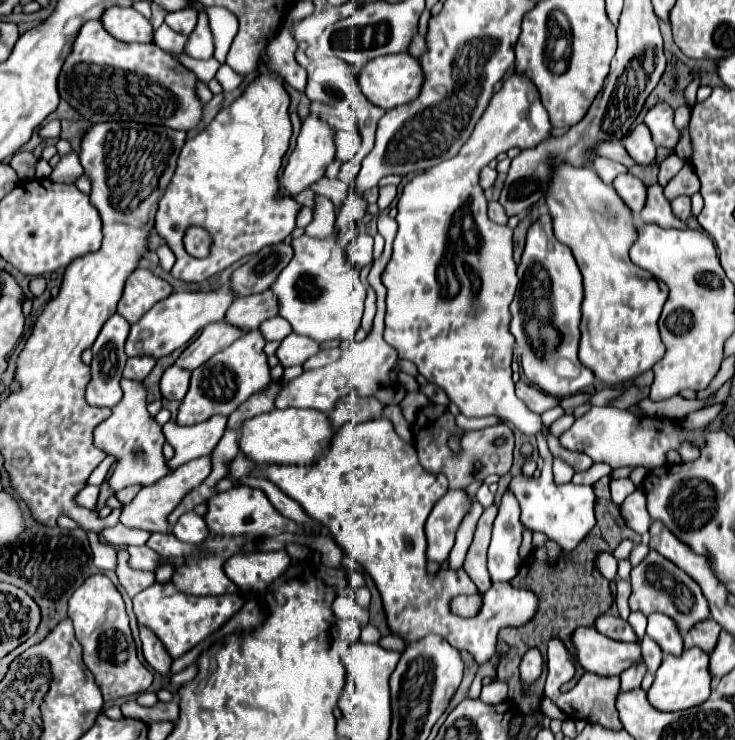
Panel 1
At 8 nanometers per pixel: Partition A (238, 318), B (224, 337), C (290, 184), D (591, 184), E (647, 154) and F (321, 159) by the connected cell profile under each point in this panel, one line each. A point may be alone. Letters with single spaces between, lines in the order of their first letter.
A
B
C F
D
E

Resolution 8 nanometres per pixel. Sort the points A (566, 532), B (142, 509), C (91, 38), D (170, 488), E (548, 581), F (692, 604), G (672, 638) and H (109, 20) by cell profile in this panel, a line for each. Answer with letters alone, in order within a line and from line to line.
A
B D
C
E
F
G
H

